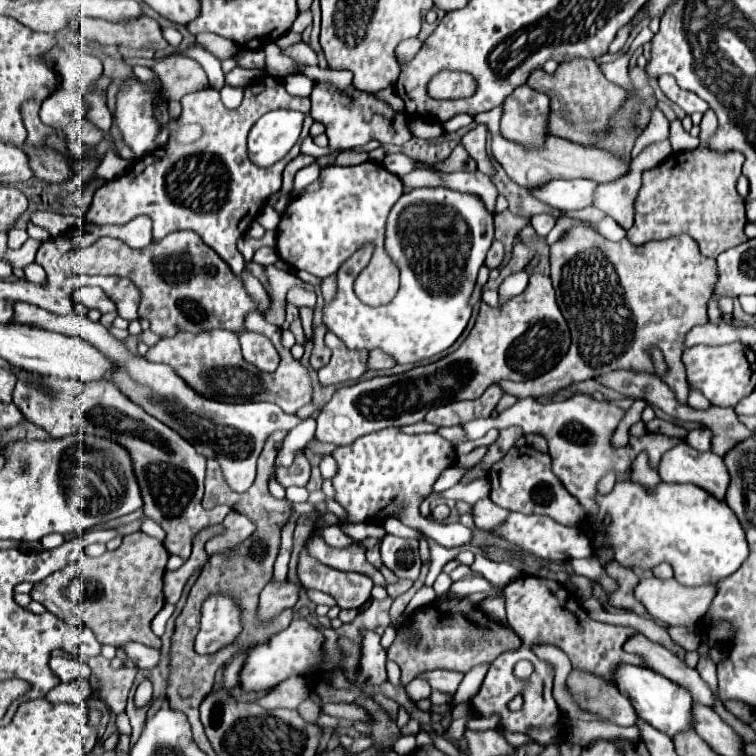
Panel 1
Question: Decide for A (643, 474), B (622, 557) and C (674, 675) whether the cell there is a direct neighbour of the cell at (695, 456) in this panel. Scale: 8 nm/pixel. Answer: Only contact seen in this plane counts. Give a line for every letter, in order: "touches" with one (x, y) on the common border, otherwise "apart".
A: touches (658, 475)
B: touches (695, 485)
C: apart

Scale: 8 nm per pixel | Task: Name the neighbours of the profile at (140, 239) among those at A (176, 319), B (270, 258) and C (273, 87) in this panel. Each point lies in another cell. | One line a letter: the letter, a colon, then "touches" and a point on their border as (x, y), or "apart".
A: touches (135, 246)
B: apart
C: touches (145, 216)

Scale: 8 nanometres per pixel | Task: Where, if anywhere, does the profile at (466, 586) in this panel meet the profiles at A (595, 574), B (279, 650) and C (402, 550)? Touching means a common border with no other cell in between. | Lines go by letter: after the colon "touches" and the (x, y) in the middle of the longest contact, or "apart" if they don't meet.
A: apart
B: apart
C: apart

